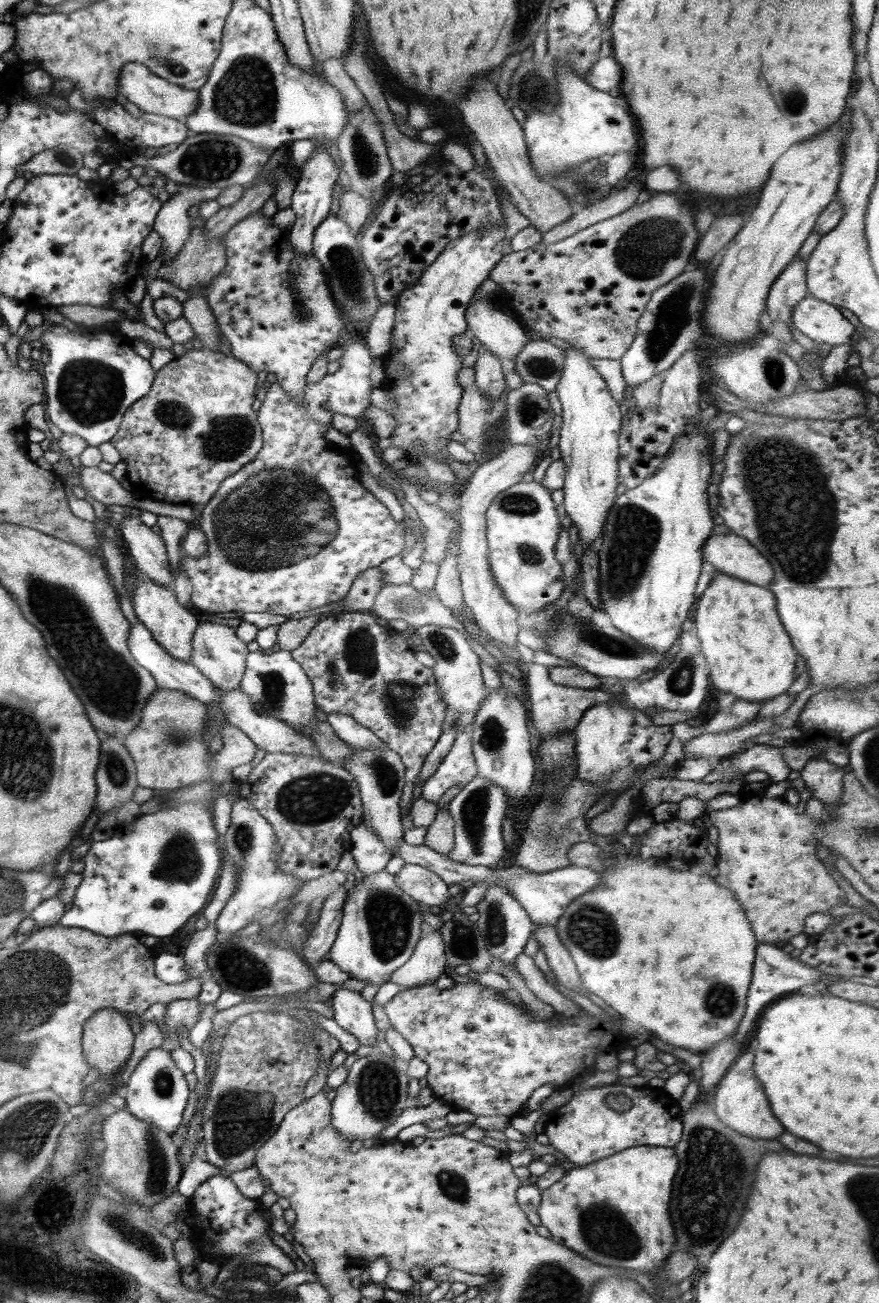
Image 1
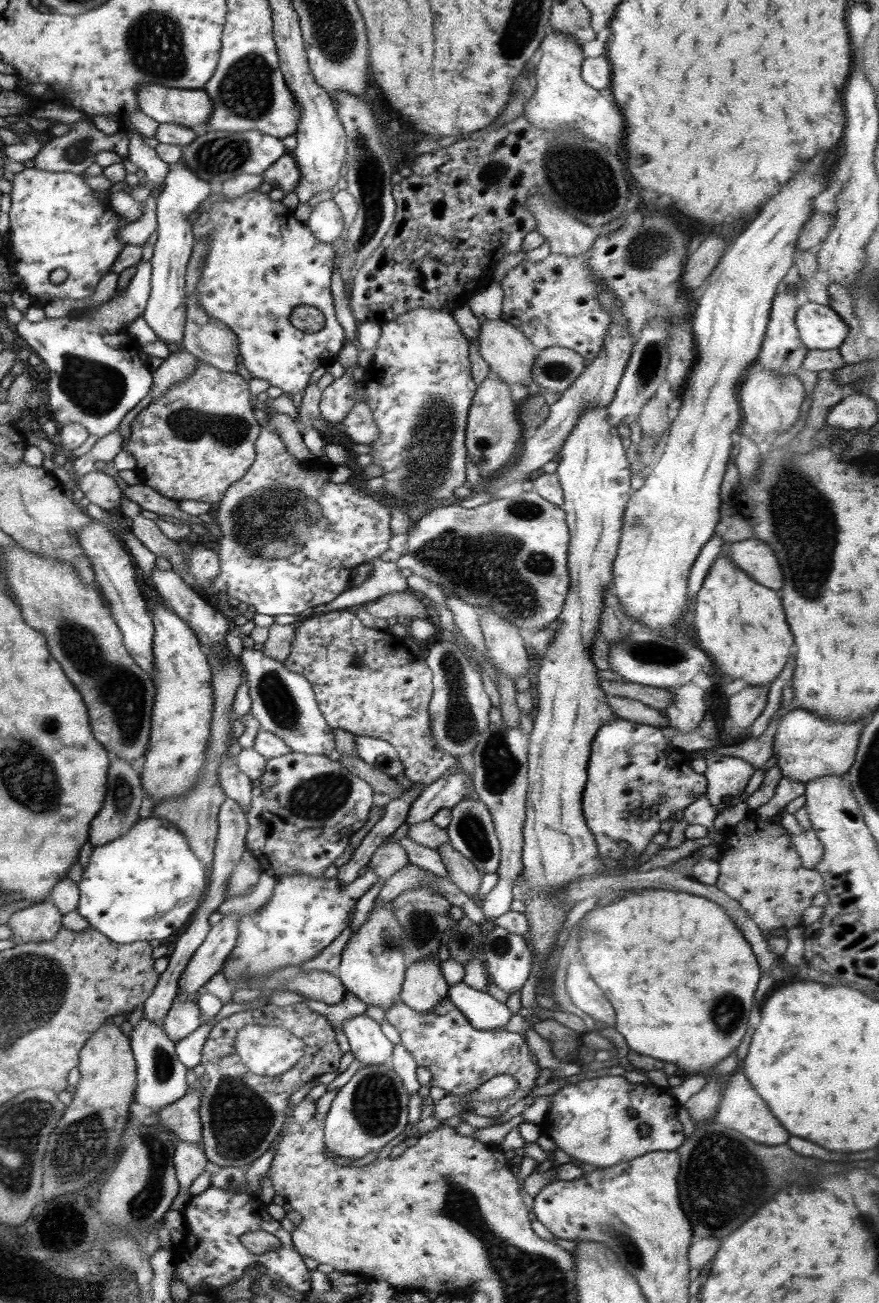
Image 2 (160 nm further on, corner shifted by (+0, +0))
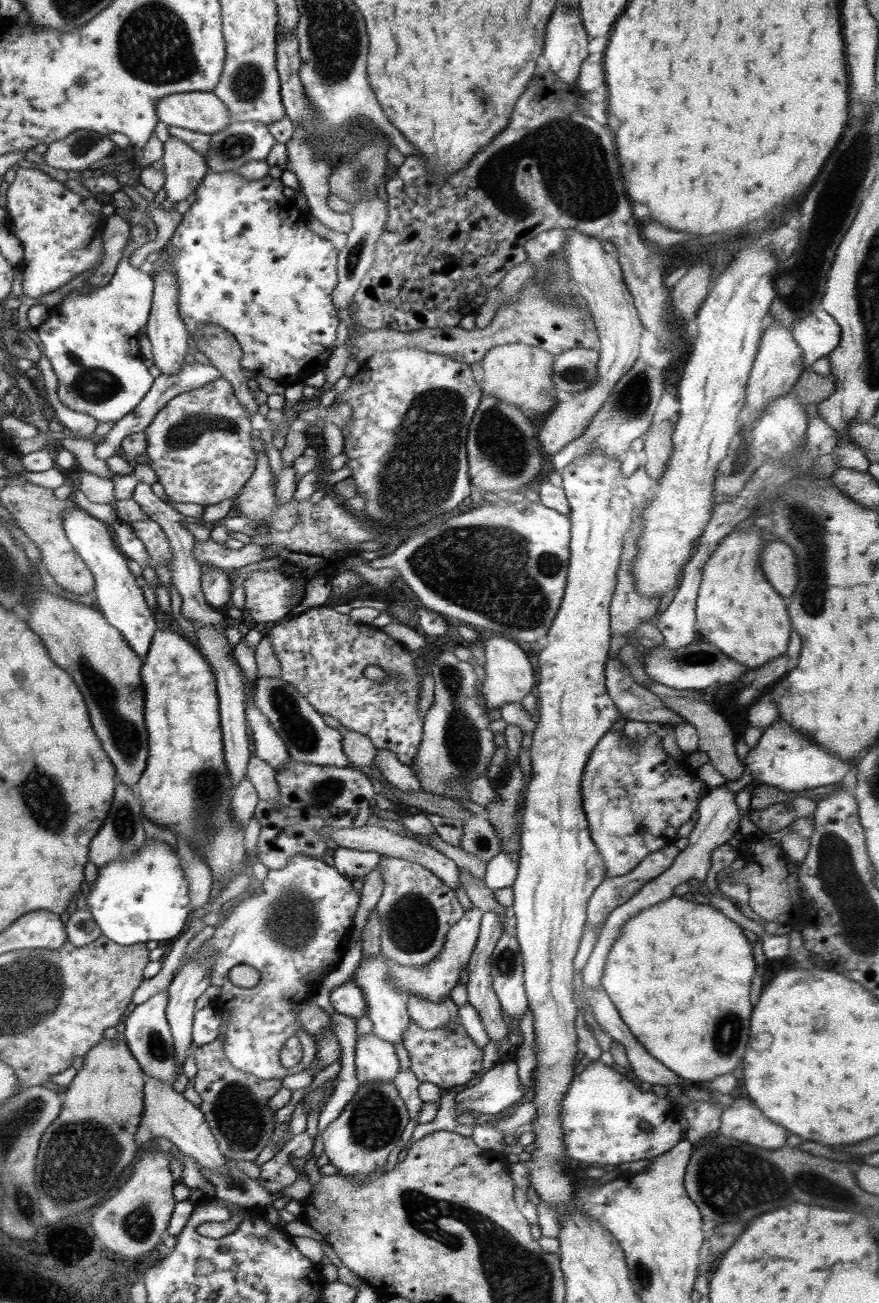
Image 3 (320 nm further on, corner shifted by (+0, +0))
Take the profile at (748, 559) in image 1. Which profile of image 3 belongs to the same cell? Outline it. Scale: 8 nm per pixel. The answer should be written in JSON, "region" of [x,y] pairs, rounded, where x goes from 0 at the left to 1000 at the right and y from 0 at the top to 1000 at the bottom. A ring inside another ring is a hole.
{"region":[[[876,412],[876,414],[870,416],[865,428],[865,436],[874,447],[881,450],[881,453],[887,454],[887,457],[901,457],[908,448],[906,428],[901,425],[901,421]]]}

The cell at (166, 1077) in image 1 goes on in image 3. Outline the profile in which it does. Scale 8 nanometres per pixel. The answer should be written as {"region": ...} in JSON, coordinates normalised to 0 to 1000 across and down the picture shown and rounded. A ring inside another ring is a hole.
{"region":[[[189,759],[175,764],[171,764],[164,771],[155,771],[154,774],[138,785],[138,791],[142,800],[148,804],[150,810],[157,814],[164,826],[197,832],[205,825],[204,817],[199,811],[197,795],[189,781],[189,773],[191,771],[191,761]]]}

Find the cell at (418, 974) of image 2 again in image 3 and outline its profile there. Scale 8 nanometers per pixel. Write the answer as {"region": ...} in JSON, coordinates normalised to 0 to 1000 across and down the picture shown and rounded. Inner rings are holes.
{"region":[[[464,764],[463,776],[468,783],[482,790],[496,790],[522,784],[522,774],[512,764],[494,770],[478,764]]]}

